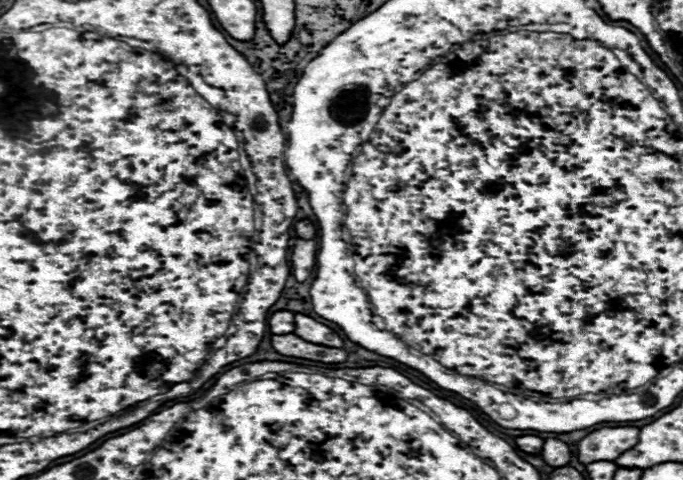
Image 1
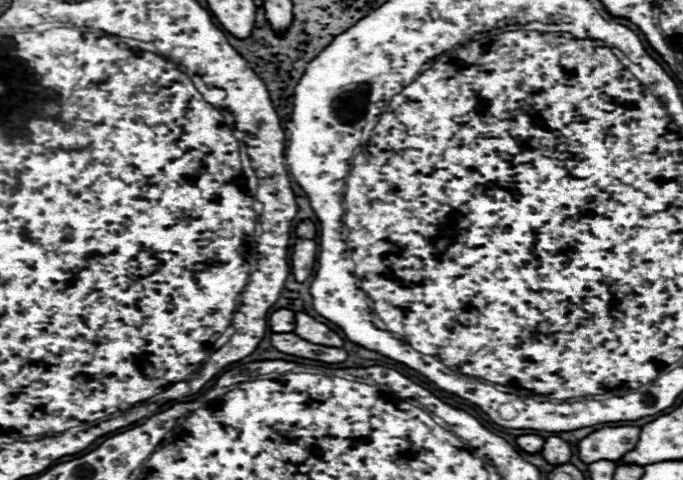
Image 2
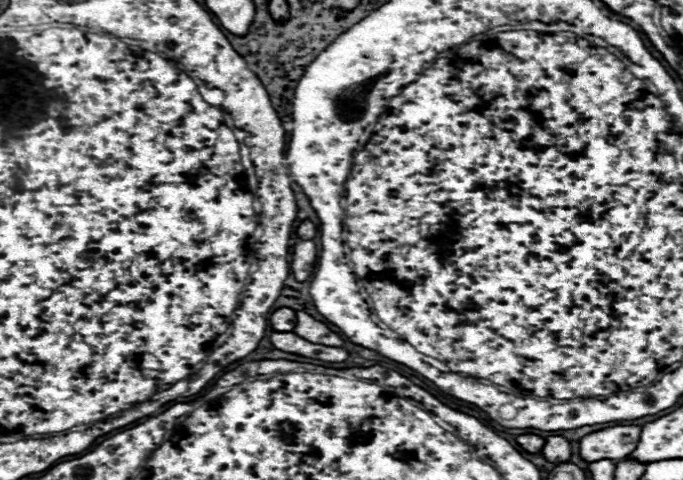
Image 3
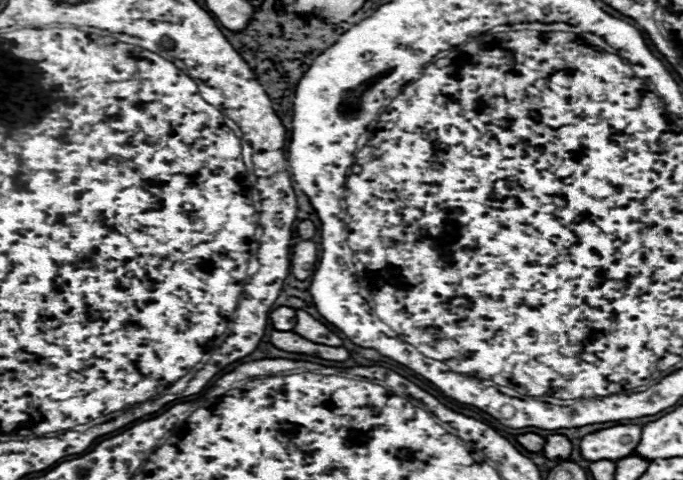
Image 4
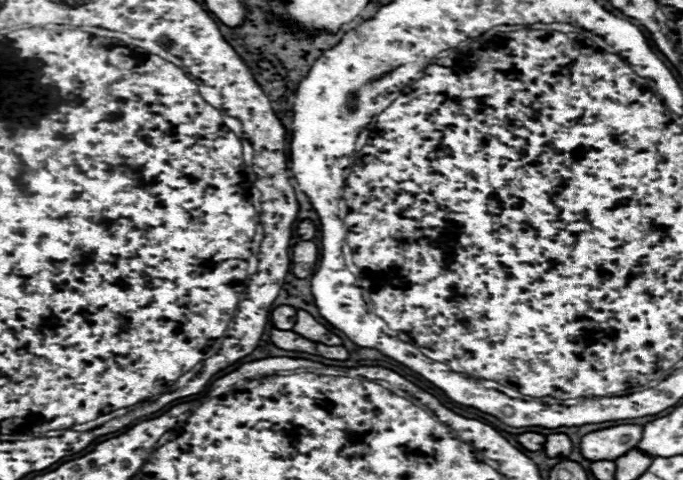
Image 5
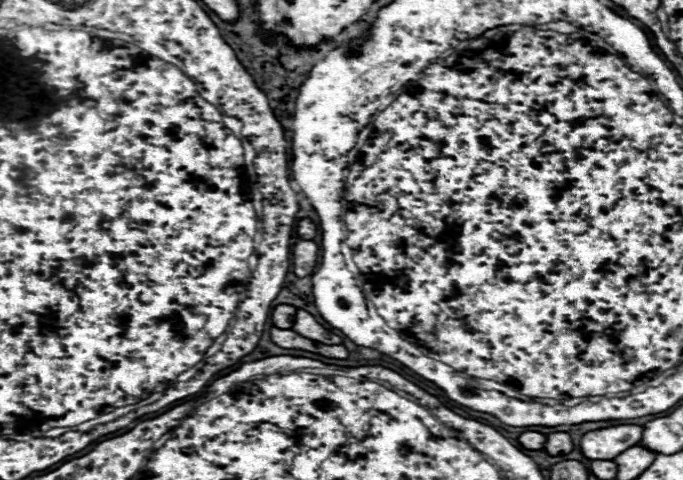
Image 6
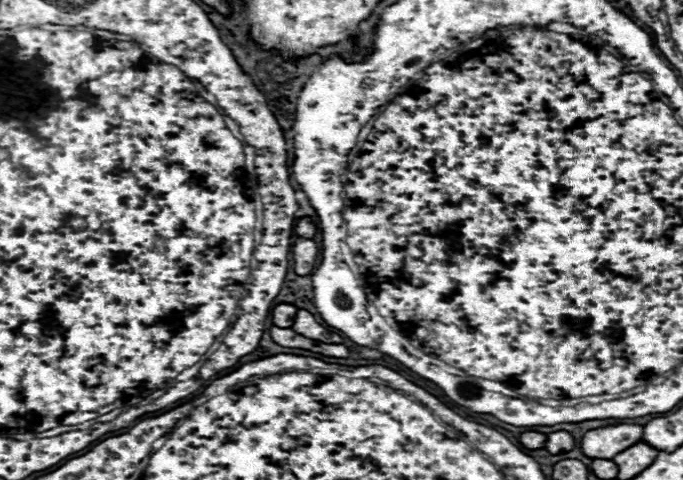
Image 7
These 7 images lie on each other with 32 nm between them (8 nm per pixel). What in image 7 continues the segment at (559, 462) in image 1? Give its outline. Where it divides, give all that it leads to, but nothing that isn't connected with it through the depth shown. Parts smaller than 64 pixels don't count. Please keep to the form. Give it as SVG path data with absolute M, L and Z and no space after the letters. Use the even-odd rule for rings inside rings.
M560 430L560 432L552 432L548 434L548 440L544 444L544 448L550 454L560 454L560 452L570 452L574 448L574 438L570 432Z

